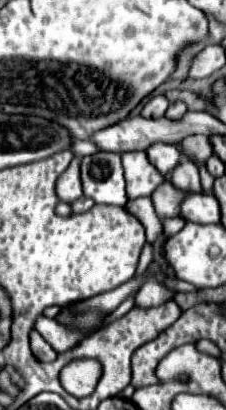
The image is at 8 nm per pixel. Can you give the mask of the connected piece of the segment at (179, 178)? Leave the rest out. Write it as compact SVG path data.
M181 160L171 174L171 184L183 192L203 192L199 170L191 160Z

